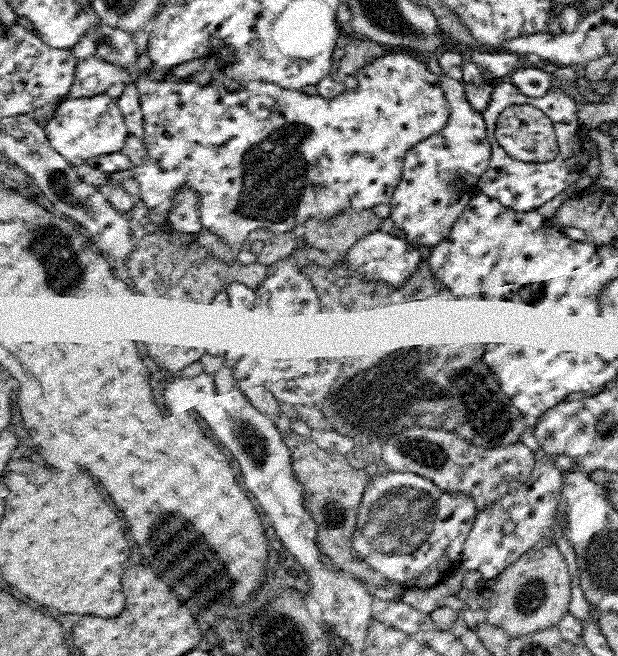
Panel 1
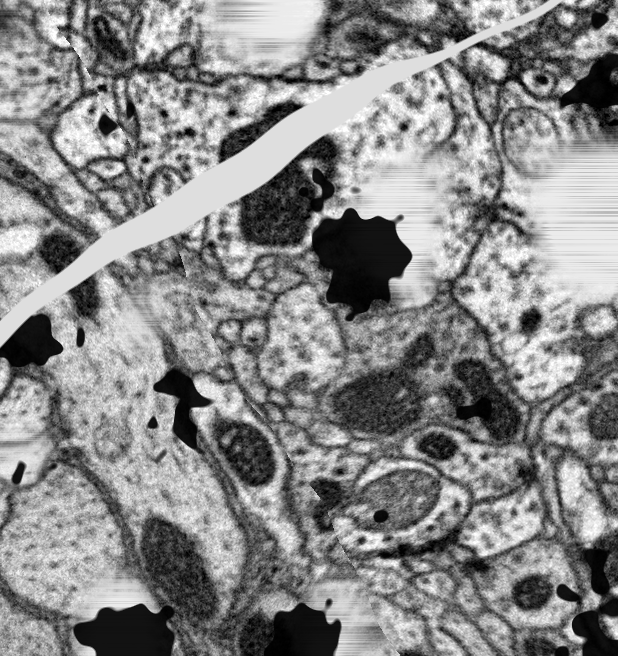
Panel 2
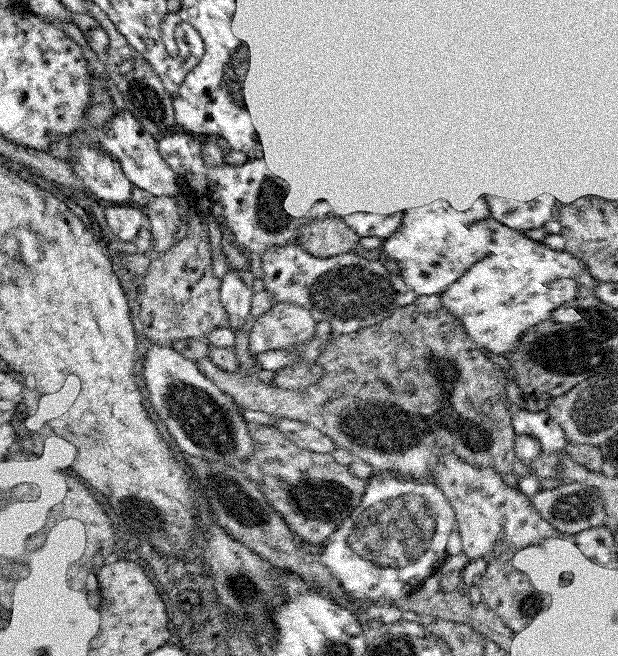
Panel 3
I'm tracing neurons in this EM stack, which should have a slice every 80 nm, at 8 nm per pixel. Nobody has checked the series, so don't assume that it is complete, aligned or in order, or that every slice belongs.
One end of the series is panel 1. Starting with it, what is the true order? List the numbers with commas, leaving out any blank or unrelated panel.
1, 2, 3

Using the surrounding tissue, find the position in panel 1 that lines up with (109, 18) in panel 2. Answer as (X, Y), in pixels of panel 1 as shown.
(116, 37)

